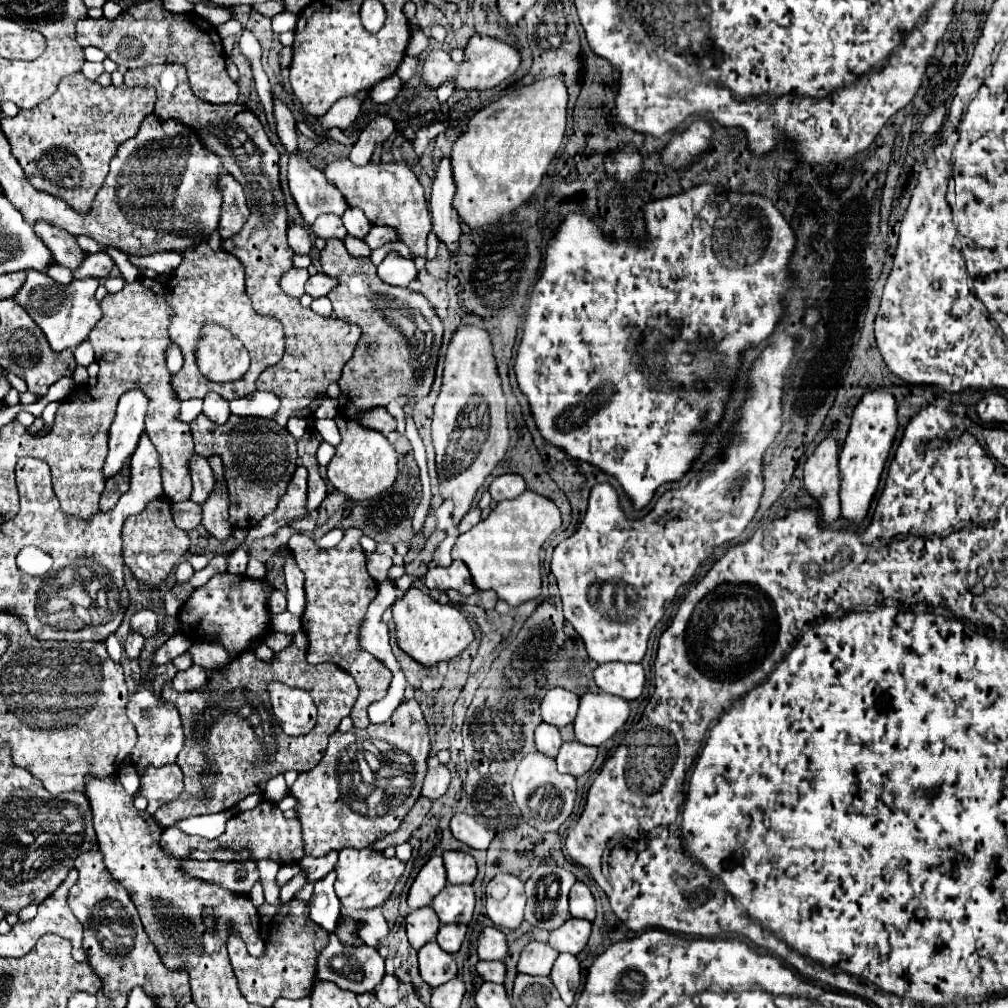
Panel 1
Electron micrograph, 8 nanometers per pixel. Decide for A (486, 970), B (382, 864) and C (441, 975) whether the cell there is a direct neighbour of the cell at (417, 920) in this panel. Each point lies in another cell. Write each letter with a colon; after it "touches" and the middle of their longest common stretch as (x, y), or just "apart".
A: apart
B: apart
C: touches (425, 943)

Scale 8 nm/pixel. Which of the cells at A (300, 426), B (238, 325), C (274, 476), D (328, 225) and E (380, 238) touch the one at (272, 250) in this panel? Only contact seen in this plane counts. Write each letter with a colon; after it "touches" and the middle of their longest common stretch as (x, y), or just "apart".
A: touches (296, 416)
B: touches (258, 312)
C: touches (277, 423)
D: apart
E: apart

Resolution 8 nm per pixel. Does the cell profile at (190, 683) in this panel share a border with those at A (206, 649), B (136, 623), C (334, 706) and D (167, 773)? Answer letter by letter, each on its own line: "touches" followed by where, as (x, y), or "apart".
A: touches (202, 666)
B: apart
C: touches (181, 691)
D: apart

